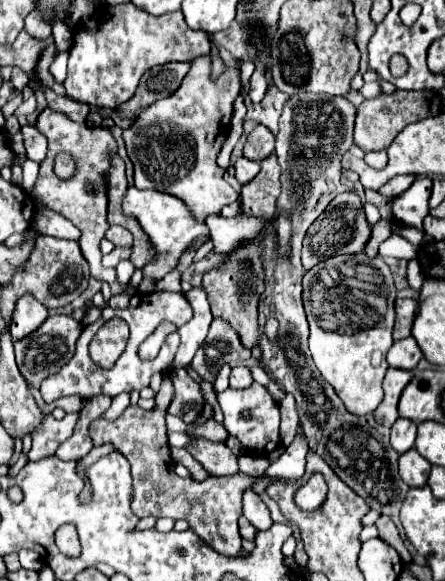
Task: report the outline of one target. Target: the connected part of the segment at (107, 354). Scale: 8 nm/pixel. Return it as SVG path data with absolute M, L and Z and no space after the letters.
M122 319L106 321L90 343L90 357L100 367L112 367L128 341L128 325Z

